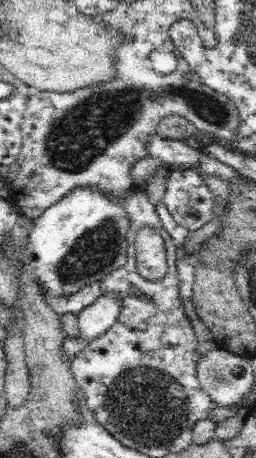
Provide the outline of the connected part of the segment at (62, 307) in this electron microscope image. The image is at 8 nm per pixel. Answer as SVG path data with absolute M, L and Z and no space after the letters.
M97 281L86 284L85 287L70 295L49 295L43 285L40 285L40 292L42 292L46 303L58 315L67 313L78 315L83 308L93 304L102 295L100 283Z

